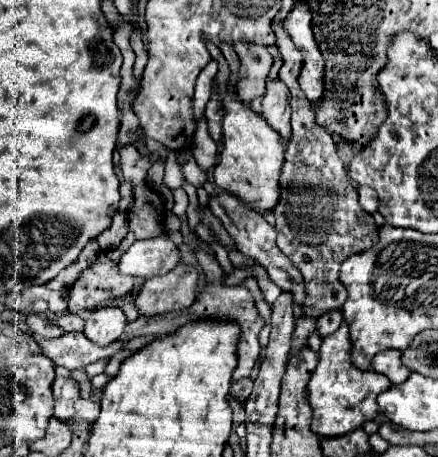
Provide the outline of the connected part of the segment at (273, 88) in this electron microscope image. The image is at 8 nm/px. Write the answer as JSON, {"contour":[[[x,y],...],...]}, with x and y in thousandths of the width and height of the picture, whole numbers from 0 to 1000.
{"contour":[[[610,173],[610,204],[600,208],[600,256],[610,269],[646,300],[660,304],[664,274],[660,274],[660,195],[642,173]]]}

